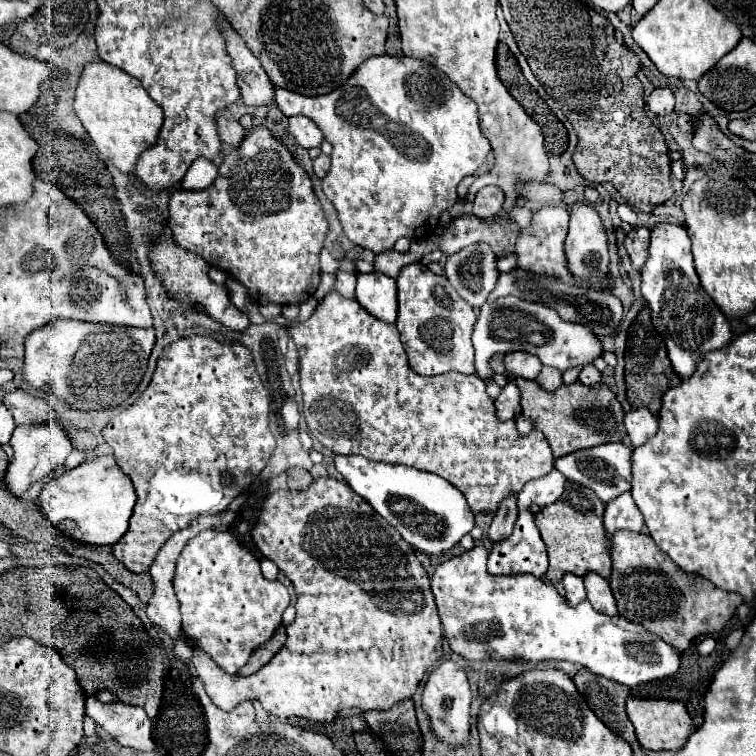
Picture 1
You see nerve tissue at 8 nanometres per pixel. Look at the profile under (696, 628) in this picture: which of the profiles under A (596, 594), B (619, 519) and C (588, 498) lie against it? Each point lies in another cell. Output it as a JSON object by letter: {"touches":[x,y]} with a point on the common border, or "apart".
{"A":{"touches":[614,597]},"B":{"touches":[626,530]},"C":{"touches":[610,557]}}

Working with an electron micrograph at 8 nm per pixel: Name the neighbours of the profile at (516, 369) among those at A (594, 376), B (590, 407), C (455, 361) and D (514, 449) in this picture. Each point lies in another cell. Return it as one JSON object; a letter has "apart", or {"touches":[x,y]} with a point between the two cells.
{"A":"apart","B":{"touches":[524,378]},"C":"apart","D":"apart"}

